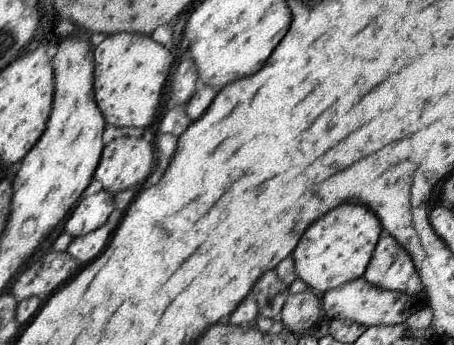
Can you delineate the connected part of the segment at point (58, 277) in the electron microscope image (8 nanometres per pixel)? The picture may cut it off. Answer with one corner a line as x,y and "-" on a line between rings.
48,252
38,262
20,272
12,284
12,294
18,300
38,296
46,300
54,290
64,286
78,272
78,264
66,252

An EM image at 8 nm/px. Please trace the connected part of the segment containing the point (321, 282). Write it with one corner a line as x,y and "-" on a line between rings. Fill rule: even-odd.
342,204
330,210
330,214
326,214
318,222
314,222
314,226
310,226
310,230
306,232
306,238
298,242
290,256
295,265
297,279
302,280
320,296
357,280
369,268
381,238
382,226
374,212
370,212
366,206

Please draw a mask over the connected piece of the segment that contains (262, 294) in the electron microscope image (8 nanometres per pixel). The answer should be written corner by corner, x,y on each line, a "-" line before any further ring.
274,269
262,276
262,282
258,282
258,286
254,286
252,294
256,296
260,315
276,320
279,319
282,308
290,296
288,287
278,278

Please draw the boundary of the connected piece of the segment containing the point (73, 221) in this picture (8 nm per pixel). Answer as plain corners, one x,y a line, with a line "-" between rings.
100,190
98,194
82,197
76,209
69,214
64,232
73,238
82,237
106,224
108,216
114,210
114,198

